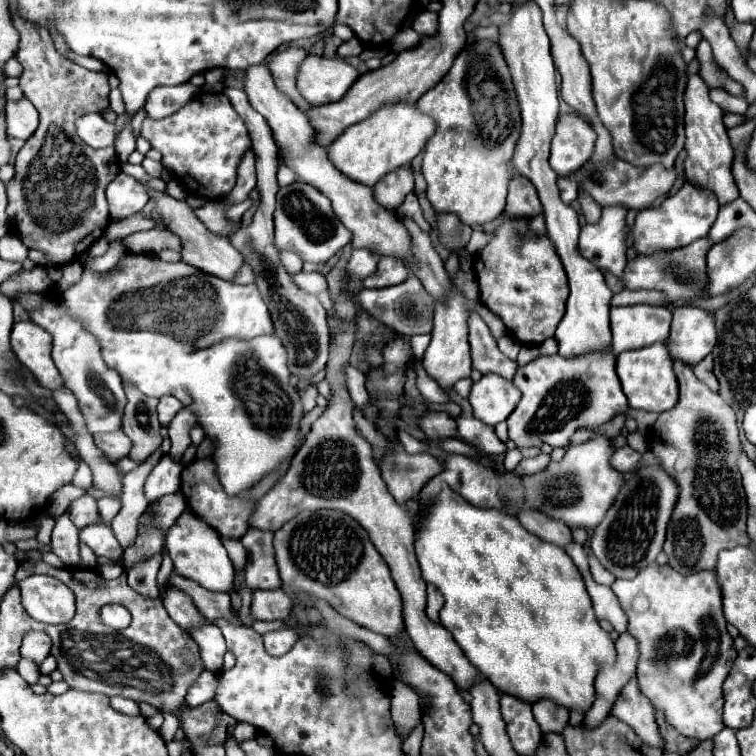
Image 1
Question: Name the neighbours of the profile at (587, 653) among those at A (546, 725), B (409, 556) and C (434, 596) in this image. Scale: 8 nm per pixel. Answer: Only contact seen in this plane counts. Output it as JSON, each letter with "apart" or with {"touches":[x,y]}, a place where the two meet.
{"A":{"touches":[554,703]},"B":{"touches":[463,651]},"C":{"touches":[443,599]}}

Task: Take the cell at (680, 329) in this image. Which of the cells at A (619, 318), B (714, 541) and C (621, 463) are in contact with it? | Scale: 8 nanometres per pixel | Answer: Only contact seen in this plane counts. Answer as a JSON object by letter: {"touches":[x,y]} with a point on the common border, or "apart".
{"A":{"touches":[670,322]},"B":{"touches":[681,360]},"C":"apart"}

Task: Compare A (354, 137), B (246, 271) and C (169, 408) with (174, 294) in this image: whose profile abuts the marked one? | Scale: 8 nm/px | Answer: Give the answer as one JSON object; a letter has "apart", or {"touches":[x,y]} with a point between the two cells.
{"A":"apart","B":{"touches":[240,284]},"C":{"touches":[176,397]}}

